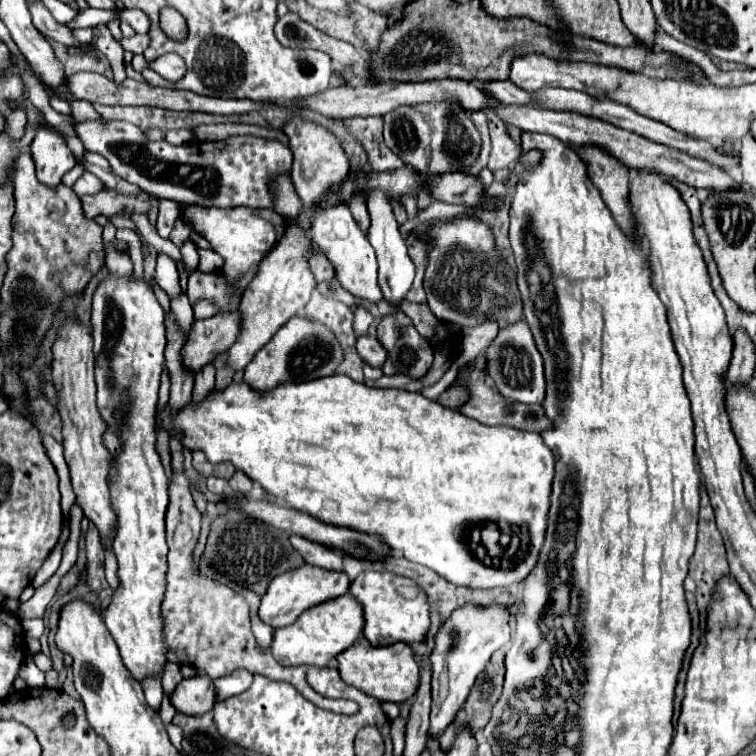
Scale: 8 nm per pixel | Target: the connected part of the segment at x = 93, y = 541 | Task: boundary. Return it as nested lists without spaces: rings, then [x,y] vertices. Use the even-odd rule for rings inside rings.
[[[94,523],[88,525],[86,553],[88,553],[88,587],[98,595],[100,607],[106,609],[106,605],[110,603],[112,587],[108,585],[108,581],[104,577],[104,551],[102,551],[102,543],[100,543],[100,533],[94,527]]]

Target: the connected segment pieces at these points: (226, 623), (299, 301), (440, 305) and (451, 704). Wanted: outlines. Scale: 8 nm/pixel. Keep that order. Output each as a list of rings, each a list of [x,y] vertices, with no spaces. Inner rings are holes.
[[[170,437],[170,505],[166,511],[166,539],[168,539],[168,573],[166,573],[166,595],[162,601],[164,619],[164,641],[168,645],[168,661],[180,665],[192,665],[206,671],[210,679],[232,673],[234,669],[248,669],[250,673],[260,673],[270,679],[292,683],[304,697],[322,709],[352,715],[358,711],[358,703],[346,699],[328,699],[316,693],[308,681],[302,667],[282,667],[274,661],[270,651],[262,651],[250,631],[248,603],[242,595],[230,589],[228,581],[222,577],[203,577],[192,569],[192,549],[200,535],[202,515],[194,505],[190,493],[190,481],[184,475],[184,449]],[[229,586],[229,587],[226,587]]]
[[[292,223],[282,239],[276,243],[276,247],[266,255],[266,259],[260,263],[258,277],[252,279],[252,283],[242,293],[238,313],[240,313],[240,333],[238,341],[226,351],[226,365],[232,371],[242,371],[252,357],[272,339],[276,329],[284,325],[288,319],[292,319],[310,299],[312,289],[316,287],[314,275],[308,267],[306,255],[310,251],[310,241],[306,233]]]
[[[472,219],[438,223],[432,227],[430,235],[434,247],[424,275],[424,291],[428,295],[430,311],[440,321],[458,321],[462,327],[472,327],[486,319],[514,323],[522,317],[520,297],[516,293],[504,293],[504,287],[516,289],[516,275],[494,249],[494,237],[486,223]]]
[[[462,605],[452,611],[448,619],[440,625],[434,637],[432,661],[432,713],[430,713],[430,733],[438,735],[454,719],[456,711],[464,703],[474,685],[474,679],[484,671],[492,653],[502,649],[510,641],[510,619],[512,609],[506,605],[492,605],[488,609],[478,609],[478,605]]]

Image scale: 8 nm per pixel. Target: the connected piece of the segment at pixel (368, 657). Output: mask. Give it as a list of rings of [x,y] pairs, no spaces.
[[[358,641],[356,645],[342,651],[338,657],[338,671],[348,685],[376,697],[378,701],[402,703],[416,693],[418,687],[418,663],[414,661],[414,651],[408,643],[394,643],[386,647],[372,647],[368,641]]]

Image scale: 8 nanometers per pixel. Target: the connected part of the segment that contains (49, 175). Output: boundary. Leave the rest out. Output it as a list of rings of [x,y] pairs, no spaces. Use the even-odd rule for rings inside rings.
[[[38,129],[32,145],[30,145],[38,181],[44,185],[58,185],[62,175],[68,173],[76,159],[66,145],[66,139],[56,129]]]

